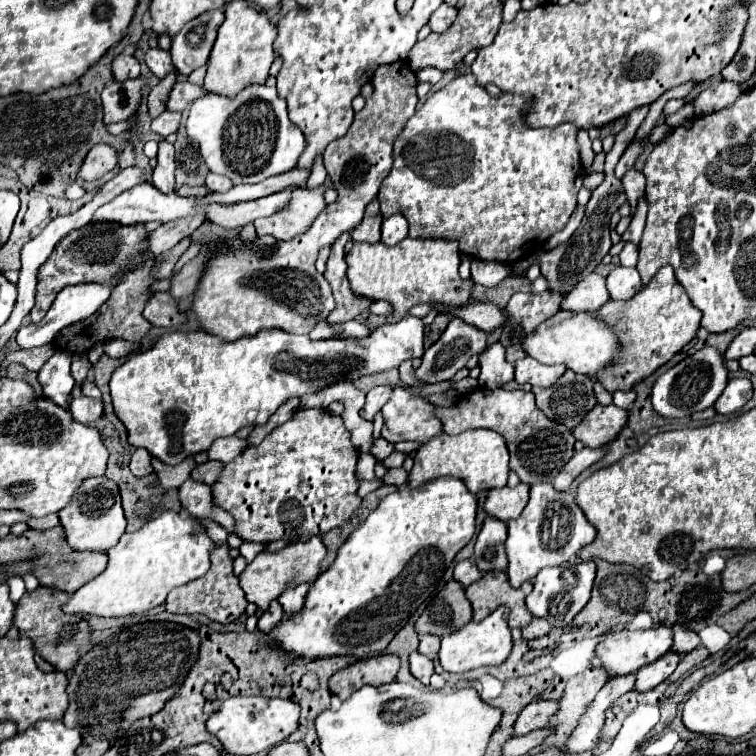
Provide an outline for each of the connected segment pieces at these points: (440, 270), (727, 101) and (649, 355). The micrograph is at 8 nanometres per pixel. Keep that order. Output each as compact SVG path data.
M406 237L394 247L384 243L354 243L354 247L346 253L346 263L350 289L370 299L384 299L392 303L394 313L390 321L400 321L400 317L418 303L440 301L454 307L464 305L470 301L470 289L474 285L472 281L462 281L458 275L458 241Z
M720 81L710 85L694 99L694 117L706 117L708 113L714 113L732 105L740 97L740 93L742 93L740 85L730 81Z
M666 265L652 277L650 285L642 287L630 301L608 301L594 313L594 317L604 321L616 333L622 351L618 353L618 367L602 369L592 379L602 383L608 393L616 393L620 389L632 389L688 345L700 327L702 313L690 303L686 291L674 277L674 269Z

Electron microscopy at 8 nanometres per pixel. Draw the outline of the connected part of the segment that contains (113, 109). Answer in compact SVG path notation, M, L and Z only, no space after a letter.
M128 79L128 81L114 81L104 87L102 91L102 105L104 105L104 123L126 121L134 115L140 107L140 97L144 89L144 79Z

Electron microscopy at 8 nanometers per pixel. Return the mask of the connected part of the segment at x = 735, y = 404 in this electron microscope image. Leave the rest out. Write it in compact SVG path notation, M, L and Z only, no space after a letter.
M730 379L724 393L714 403L714 409L722 415L736 413L742 409L752 397L752 383L748 379Z

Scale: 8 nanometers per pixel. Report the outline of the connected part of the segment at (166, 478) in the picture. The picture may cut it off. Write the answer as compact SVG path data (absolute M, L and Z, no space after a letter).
M188 457L188 459L184 459L182 463L170 467L170 465L164 465L162 461L154 459L152 465L154 465L156 475L158 475L158 479L160 479L160 485L162 485L164 489L178 489L178 487L190 477L192 469L196 467L196 461L194 461L194 457Z

